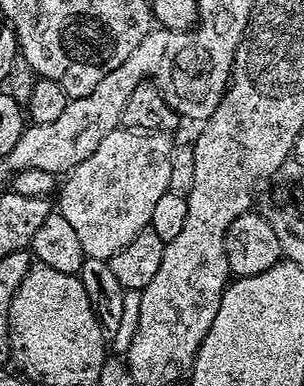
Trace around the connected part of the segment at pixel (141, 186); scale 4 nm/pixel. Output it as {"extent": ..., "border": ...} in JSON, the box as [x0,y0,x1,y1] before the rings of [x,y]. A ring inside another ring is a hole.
{"extent":[57,130,173,260],"border":[[[114,130],[97,144],[89,160],[81,160],[81,164],[62,179],[57,212],[76,230],[86,257],[109,260],[121,252],[137,232],[150,227],[153,207],[169,192],[173,142],[167,138],[170,137],[163,132]]]}

